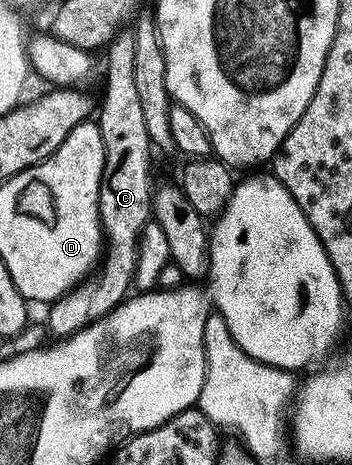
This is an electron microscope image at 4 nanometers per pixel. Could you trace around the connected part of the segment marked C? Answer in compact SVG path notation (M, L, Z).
M131 25L121 27L116 36L107 46L107 85L105 99L99 109L99 126L102 138L105 139L106 163L102 175L102 187L99 192L99 214L102 217L104 236L107 242L105 256L102 258L100 269L88 278L78 288L71 290L61 300L52 304L49 315L49 329L52 338L66 340L73 334L79 333L87 326L104 318L128 298L132 292L136 268L139 266L139 238L143 229L150 224L154 210L154 184L151 185L151 153L153 146L145 123L141 100L135 82L135 55L137 54L136 28Z

